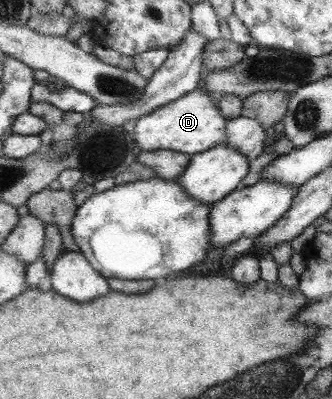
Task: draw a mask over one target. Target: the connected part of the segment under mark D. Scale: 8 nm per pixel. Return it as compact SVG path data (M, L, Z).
M200 88L192 90L184 97L176 101L162 105L154 109L151 113L138 117L135 121L133 133L138 148L142 151L152 152L152 150L173 150L182 154L193 155L203 153L205 150L220 144L224 138L223 115L218 114L216 108L212 108L212 102Z

